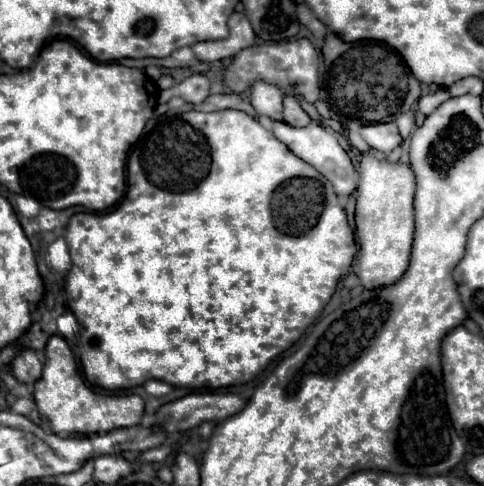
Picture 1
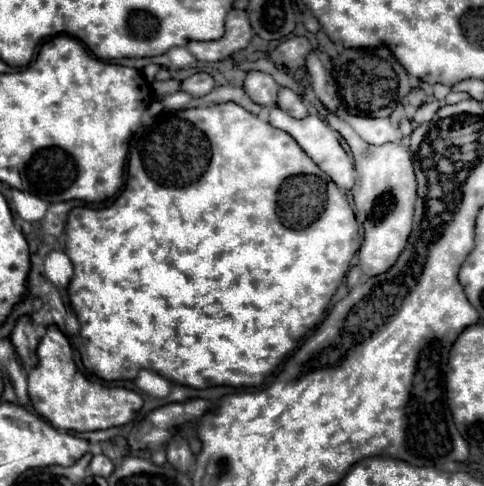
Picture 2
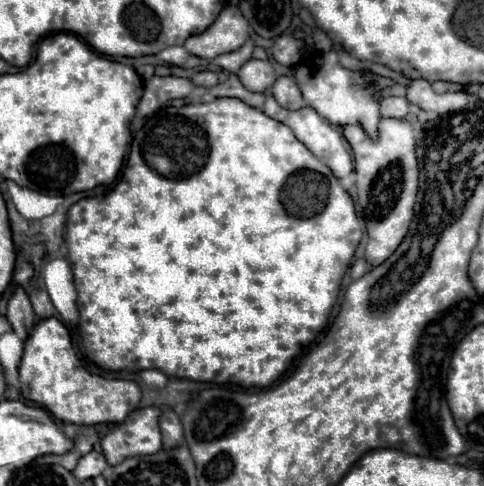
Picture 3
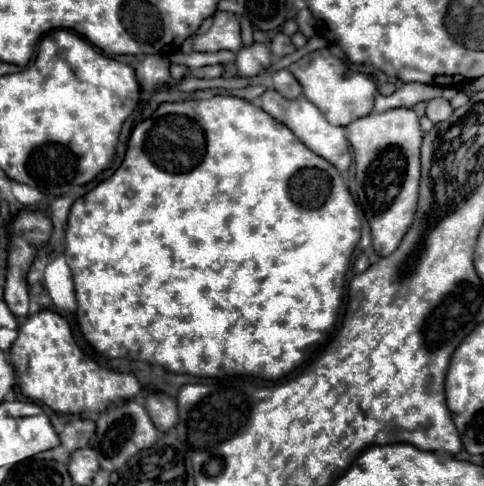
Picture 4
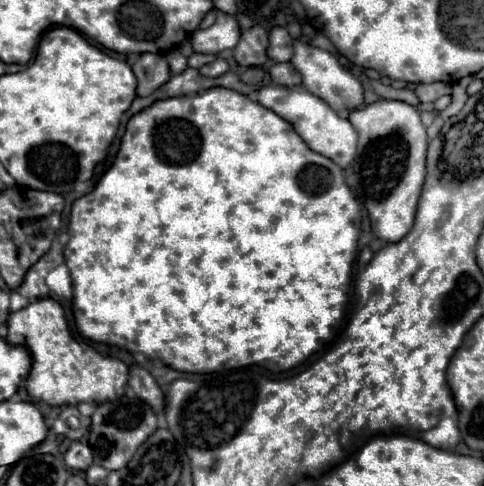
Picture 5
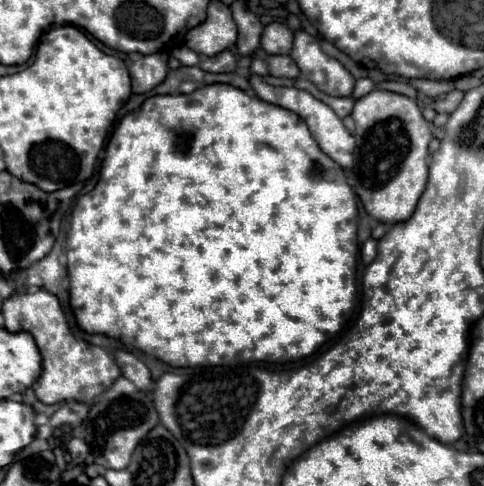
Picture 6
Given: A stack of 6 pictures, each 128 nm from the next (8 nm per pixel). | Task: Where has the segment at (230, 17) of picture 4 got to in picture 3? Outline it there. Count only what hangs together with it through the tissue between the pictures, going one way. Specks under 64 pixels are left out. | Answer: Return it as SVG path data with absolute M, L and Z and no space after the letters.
M226 6L216 22L204 30L202 34L190 36L184 44L184 48L198 58L214 60L220 54L234 52L246 42L246 30L248 22L244 20L238 6Z

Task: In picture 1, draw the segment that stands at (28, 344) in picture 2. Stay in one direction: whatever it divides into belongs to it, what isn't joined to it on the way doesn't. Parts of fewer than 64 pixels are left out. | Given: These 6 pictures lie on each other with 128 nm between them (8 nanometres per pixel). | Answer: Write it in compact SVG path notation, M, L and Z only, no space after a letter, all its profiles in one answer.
M24 350L12 364L12 374L16 376L18 382L34 386L36 380L40 380L42 376L42 364L36 356L36 352L32 350Z

